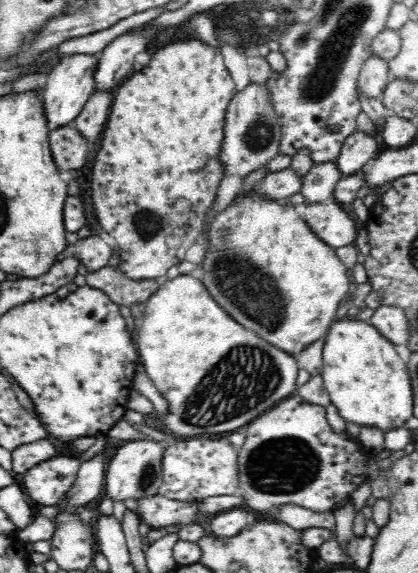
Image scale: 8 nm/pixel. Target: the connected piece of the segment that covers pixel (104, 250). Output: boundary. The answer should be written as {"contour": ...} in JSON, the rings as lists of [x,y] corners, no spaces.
{"contour":[[[90,235],[73,244],[68,244],[55,256],[52,266],[65,258],[76,258],[80,264],[80,271],[84,273],[97,272],[109,264],[111,256],[113,256],[111,247],[100,236]]]}

